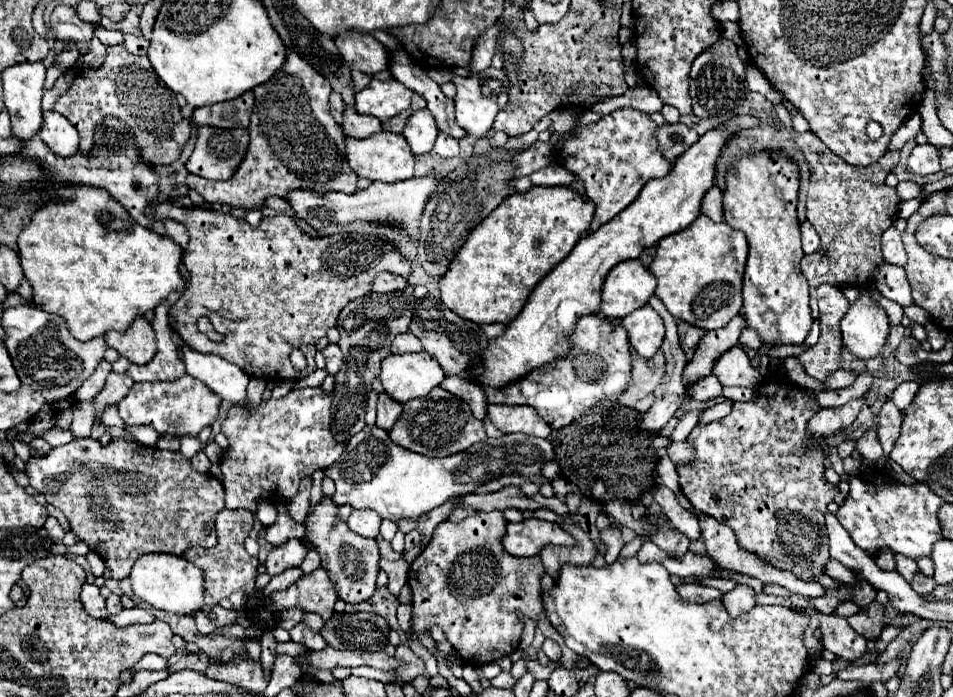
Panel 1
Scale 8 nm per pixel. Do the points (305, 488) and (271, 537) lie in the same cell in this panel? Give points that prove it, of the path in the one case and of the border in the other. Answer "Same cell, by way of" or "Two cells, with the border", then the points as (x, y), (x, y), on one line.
Two cells, with the border (291, 499), (291, 503), (287, 508), (288, 513), (291, 514), (295, 522), (304, 523)

